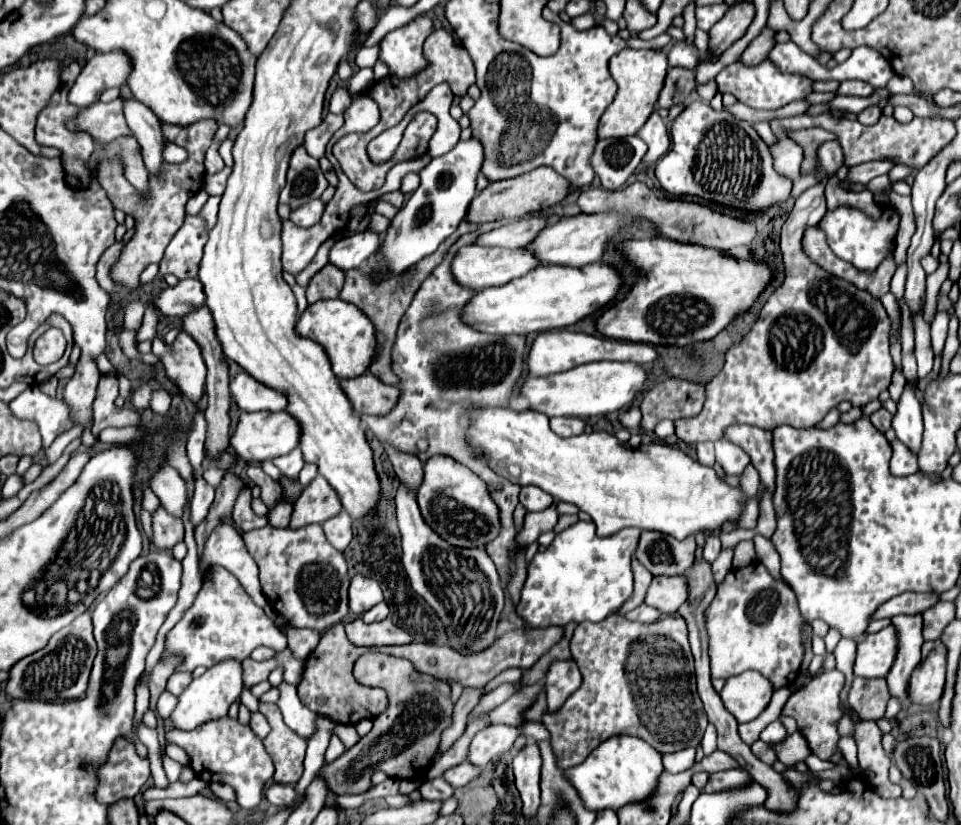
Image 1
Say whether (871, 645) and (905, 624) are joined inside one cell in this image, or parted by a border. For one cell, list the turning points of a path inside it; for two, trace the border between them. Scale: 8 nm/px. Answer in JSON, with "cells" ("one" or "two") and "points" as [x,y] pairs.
{"cells":"two","points":[[886,678],[886,676],[889,674],[889,671],[891,670],[891,667],[893,666],[896,657],[896,629],[891,625]]}

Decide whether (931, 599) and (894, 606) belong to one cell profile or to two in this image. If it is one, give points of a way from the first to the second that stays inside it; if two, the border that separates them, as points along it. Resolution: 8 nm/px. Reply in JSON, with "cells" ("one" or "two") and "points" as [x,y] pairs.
{"cells":"one","points":[[896,608]]}

